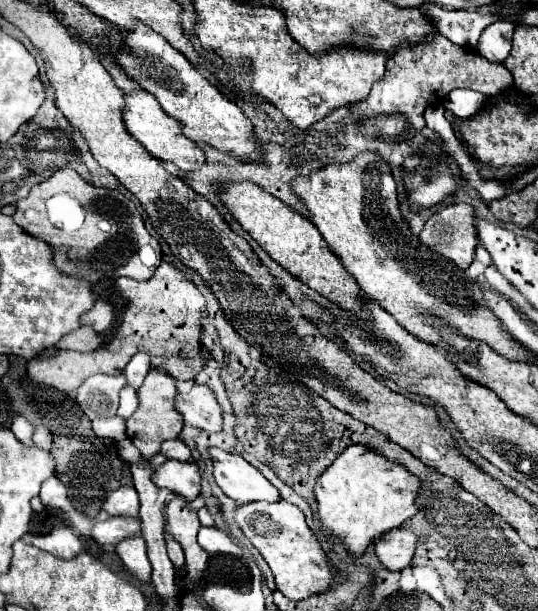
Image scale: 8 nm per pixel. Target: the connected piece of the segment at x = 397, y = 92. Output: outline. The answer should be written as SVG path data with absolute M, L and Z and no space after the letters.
M435 34L427 46L411 46L411 50L399 50L399 54L393 54L385 66L385 76L373 84L371 94L359 106L349 108L349 116L357 124L371 118L403 116L409 122L407 132L401 134L403 140L413 138L425 128L423 112L429 104L439 104L443 100L441 94L449 94L455 88L471 88L491 98L513 84L513 76L503 64L493 64L477 52L455 46L441 34Z

